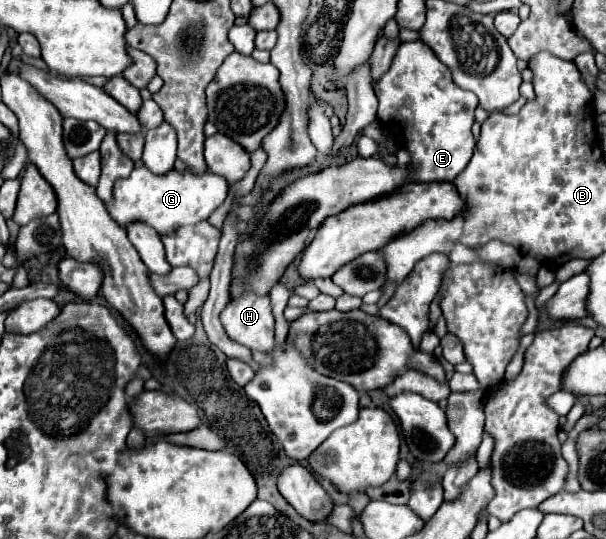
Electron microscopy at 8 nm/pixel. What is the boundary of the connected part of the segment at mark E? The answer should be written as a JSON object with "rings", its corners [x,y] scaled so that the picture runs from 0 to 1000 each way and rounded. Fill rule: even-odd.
{"rings":[[[696,74],[663,78],[644,130],[620,167],[624,223],[680,286],[680,330],[686,338],[746,338],[776,301],[785,260],[776,245],[789,182],[746,152],[743,130]]]}

